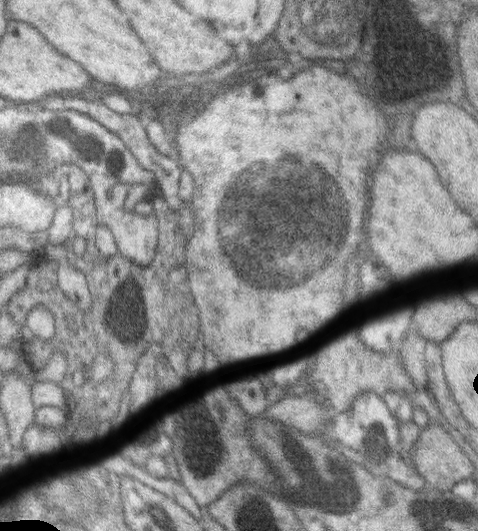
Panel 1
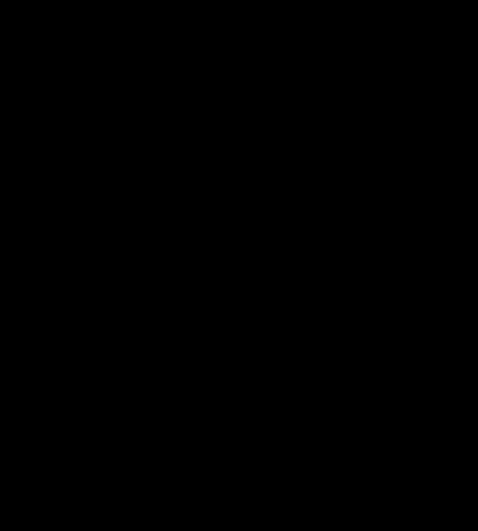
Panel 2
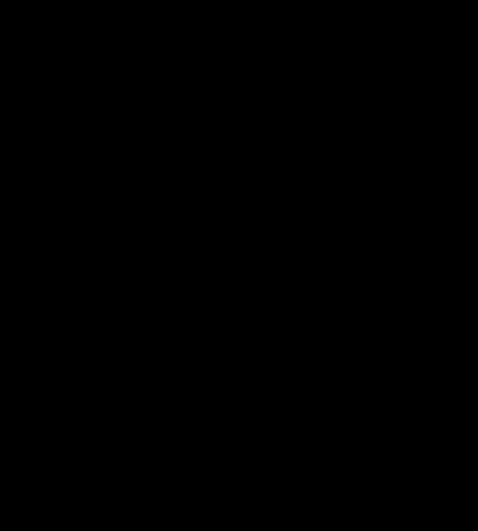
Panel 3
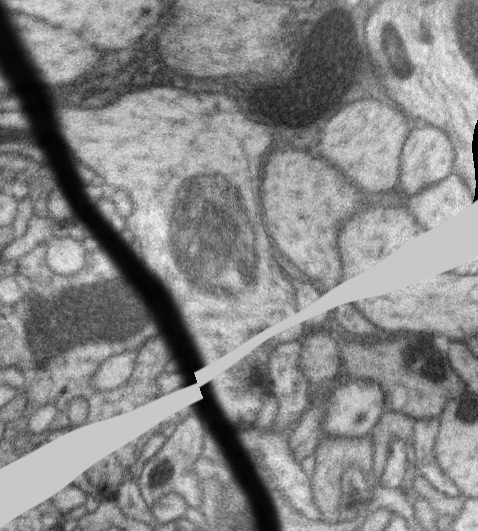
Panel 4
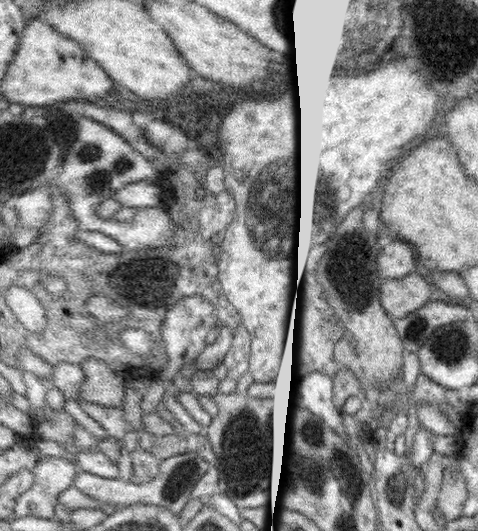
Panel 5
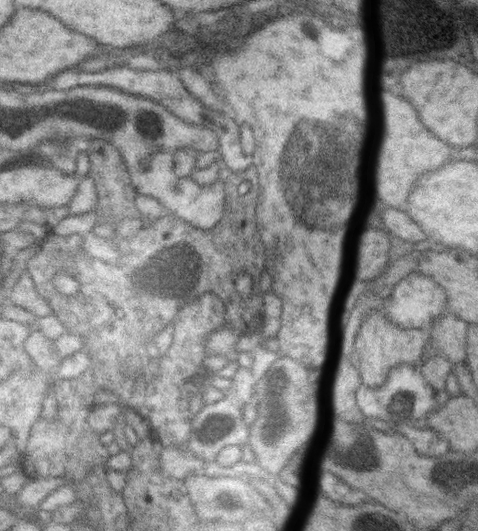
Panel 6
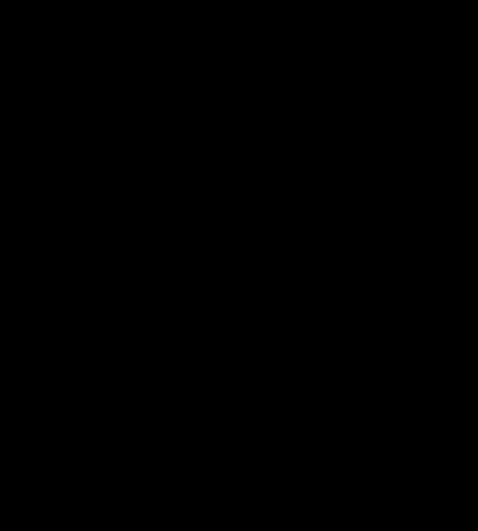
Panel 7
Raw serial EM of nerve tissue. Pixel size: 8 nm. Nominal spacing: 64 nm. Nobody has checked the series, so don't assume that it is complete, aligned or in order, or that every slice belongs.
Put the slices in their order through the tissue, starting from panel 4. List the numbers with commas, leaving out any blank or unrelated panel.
4, 6, 1, 5

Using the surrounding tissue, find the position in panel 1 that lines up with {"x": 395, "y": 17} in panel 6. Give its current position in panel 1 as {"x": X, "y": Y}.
{"x": 387, "y": 55}

